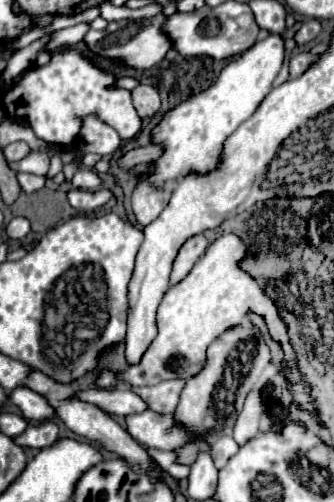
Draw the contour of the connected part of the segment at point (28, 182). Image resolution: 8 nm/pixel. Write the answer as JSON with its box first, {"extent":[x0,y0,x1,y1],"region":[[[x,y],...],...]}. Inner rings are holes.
{"extent":[18,174,46,194],"region":[[[18,174],[20,186],[26,190],[26,194],[40,190],[46,184],[46,176],[36,176],[36,174]]]}

